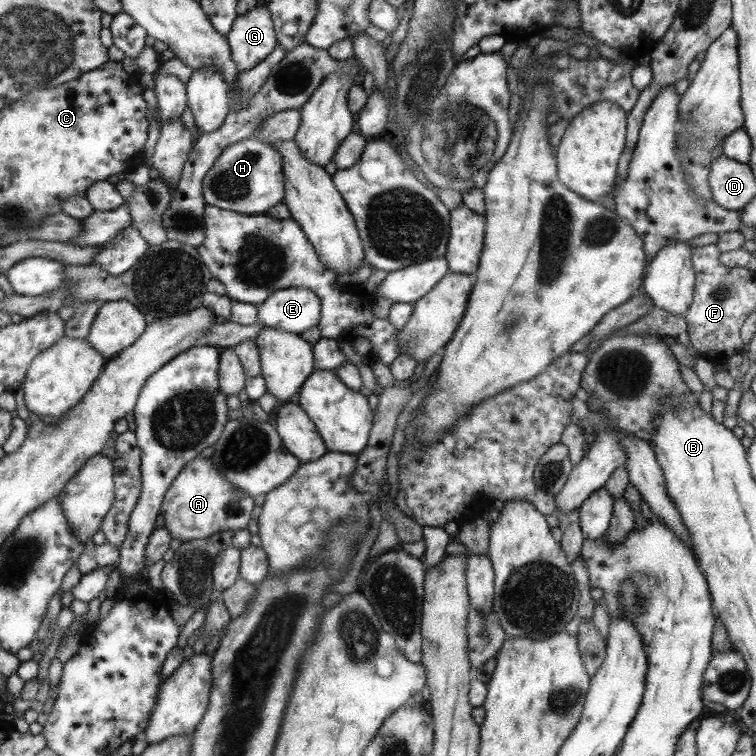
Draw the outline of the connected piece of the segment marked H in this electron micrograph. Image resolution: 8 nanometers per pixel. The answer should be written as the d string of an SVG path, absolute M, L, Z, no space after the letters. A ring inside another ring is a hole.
M248 136L227 146L215 160L203 180L202 194L208 206L218 206L242 214L264 215L268 208L276 206L285 198L285 173L283 154L265 140Z

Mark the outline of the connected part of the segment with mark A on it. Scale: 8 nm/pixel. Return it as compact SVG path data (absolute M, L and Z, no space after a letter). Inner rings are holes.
M210 458L191 461L170 485L162 505L164 527L172 538L182 542L208 538L226 530L245 530L253 521L254 498L232 486Z

